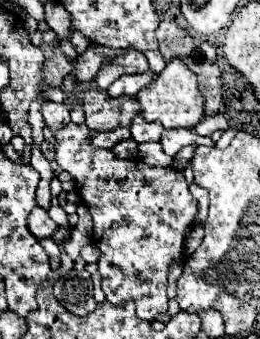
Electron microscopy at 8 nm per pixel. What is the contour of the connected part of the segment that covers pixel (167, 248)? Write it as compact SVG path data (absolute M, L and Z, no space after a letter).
M73 122L55 132L56 161L63 171L75 179L77 191L81 193L83 203L93 217L93 241L101 251L97 265L107 301L111 305L133 301L139 319L153 321L157 315L167 313L167 273L173 263L185 259L185 235L195 223L197 201L189 193L183 171L177 171L173 167L149 167L141 159L119 159L109 149L93 147L89 141L91 135L93 132L85 124L77 125Z

